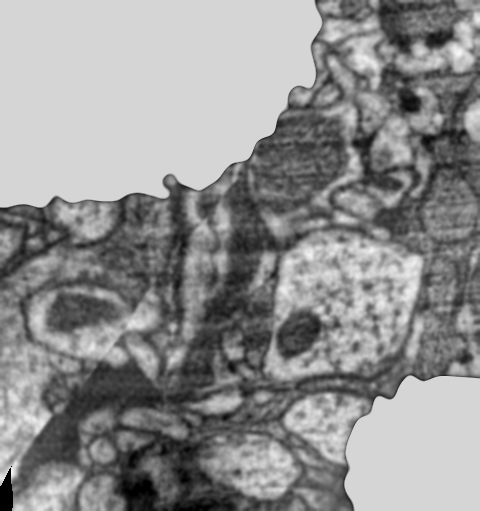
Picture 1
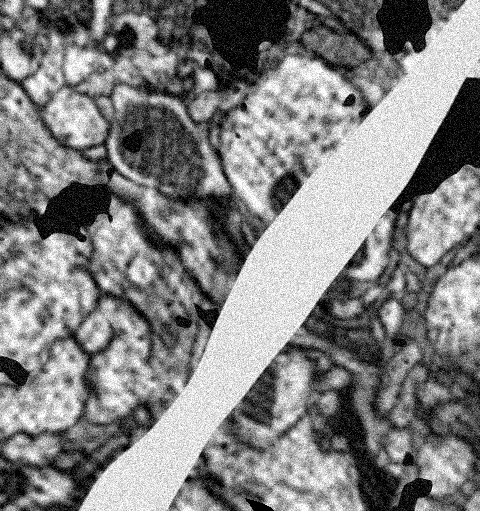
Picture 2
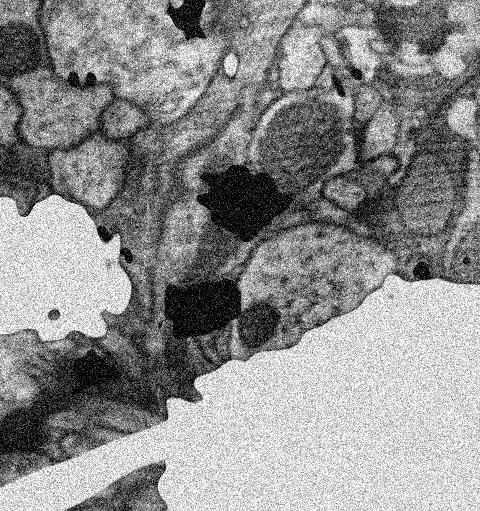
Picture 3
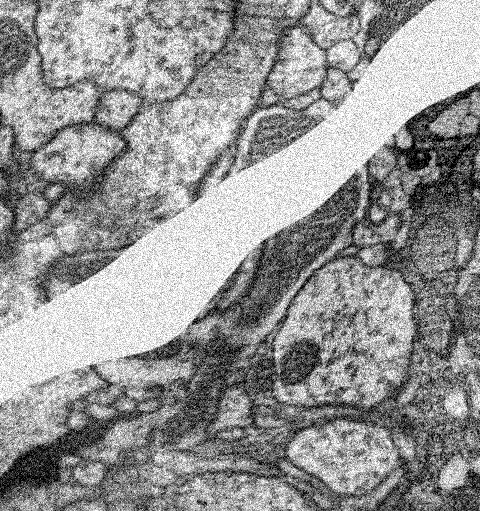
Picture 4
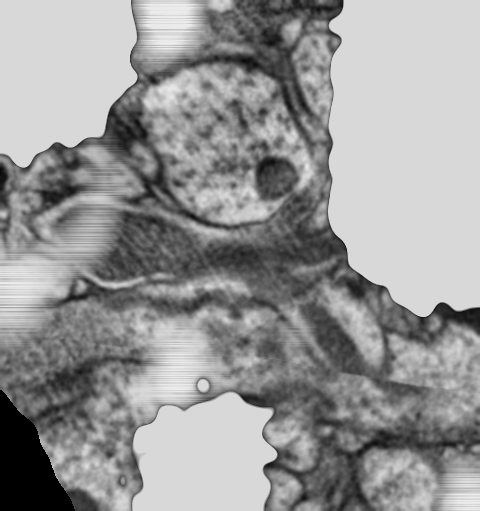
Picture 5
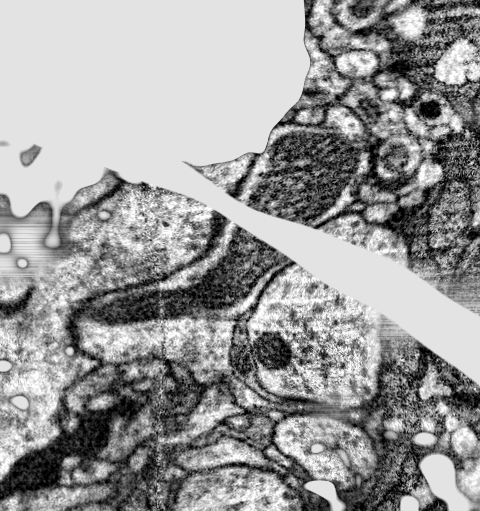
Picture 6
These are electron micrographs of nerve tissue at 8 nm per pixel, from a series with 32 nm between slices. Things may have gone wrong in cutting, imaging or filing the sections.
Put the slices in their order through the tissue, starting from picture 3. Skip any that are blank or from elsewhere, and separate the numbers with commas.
3, 1, 2, 5, 4, 6

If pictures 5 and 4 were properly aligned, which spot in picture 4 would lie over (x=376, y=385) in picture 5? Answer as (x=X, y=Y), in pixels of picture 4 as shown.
(x=58, y=251)

